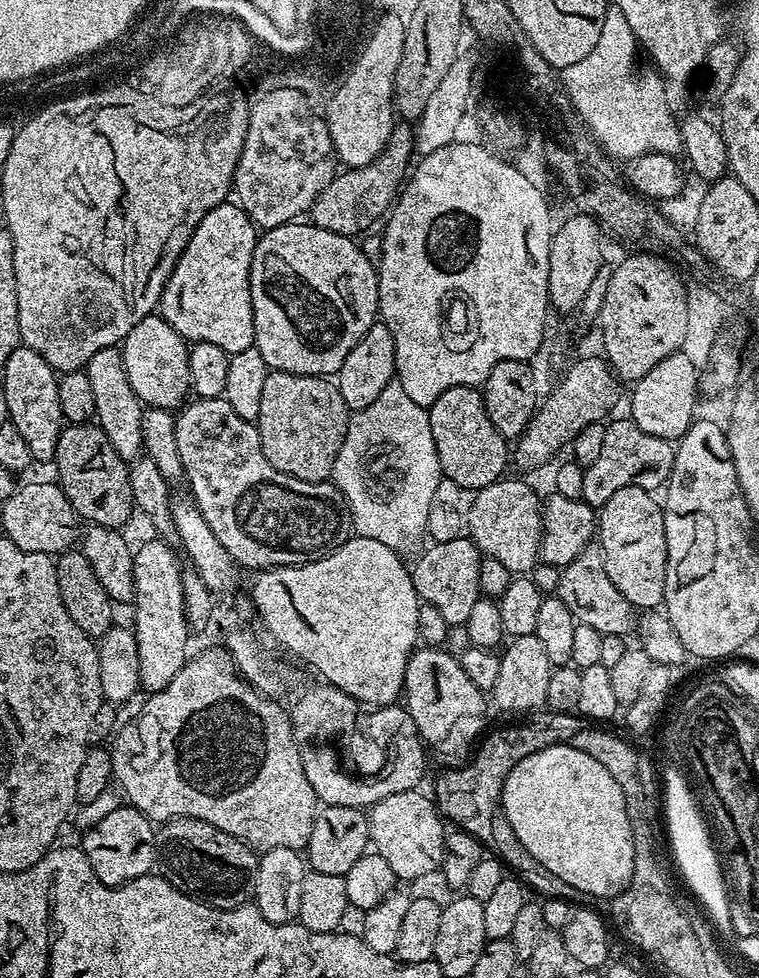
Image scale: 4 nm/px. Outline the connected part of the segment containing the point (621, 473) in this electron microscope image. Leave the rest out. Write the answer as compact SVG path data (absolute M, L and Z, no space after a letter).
M631 419L614 420L606 427L606 438L597 461L584 468L582 499L596 510L603 508L604 503L620 488L631 484L649 490L663 489L674 466L676 449L673 441L654 438L654 434L638 430L638 426Z

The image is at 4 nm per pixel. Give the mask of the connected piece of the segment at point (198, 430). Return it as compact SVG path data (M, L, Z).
M196 398L191 402L185 403L176 416L176 441L178 442L178 458L182 458L184 476L186 481L188 480L189 486L192 487L190 496L195 501L196 509L202 514L202 518L206 518L210 530L214 530L214 538L218 538L218 542L222 542L222 546L226 546L229 557L235 563L237 560L242 567L252 568L251 570L263 570L266 568L285 568L291 564L305 564L311 560L327 556L333 548L337 548L340 544L345 544L350 539L350 513L346 507L344 495L336 489L336 485L323 480L306 482L302 478L294 478L290 474L282 474L282 470L274 470L274 466L270 466L266 454L262 454L260 435L255 423L246 418L238 418L237 412L234 411L234 406L230 406L228 400L223 398L210 398L209 400Z

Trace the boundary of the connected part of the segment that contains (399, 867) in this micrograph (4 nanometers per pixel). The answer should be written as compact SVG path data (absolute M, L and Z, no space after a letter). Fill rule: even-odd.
M420 790L390 794L390 798L382 798L377 804L371 805L367 817L371 847L379 856L386 858L386 863L390 865L390 870L394 870L397 881L420 880L443 865L446 824L431 795L423 796Z

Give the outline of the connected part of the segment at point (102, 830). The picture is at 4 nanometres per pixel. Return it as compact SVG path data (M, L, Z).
M121 806L114 810L114 814L106 814L106 818L99 820L93 828L87 829L83 836L82 847L86 858L91 862L96 877L107 888L117 888L119 884L125 884L134 878L146 877L157 863L153 821L134 807Z

